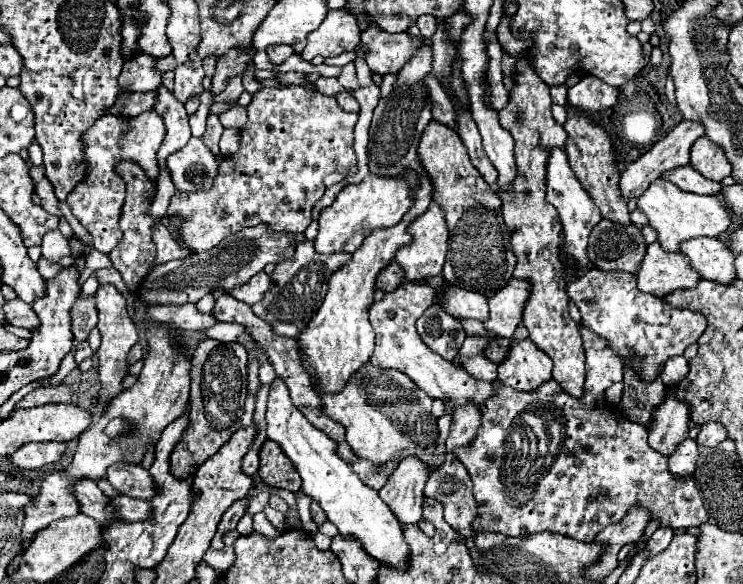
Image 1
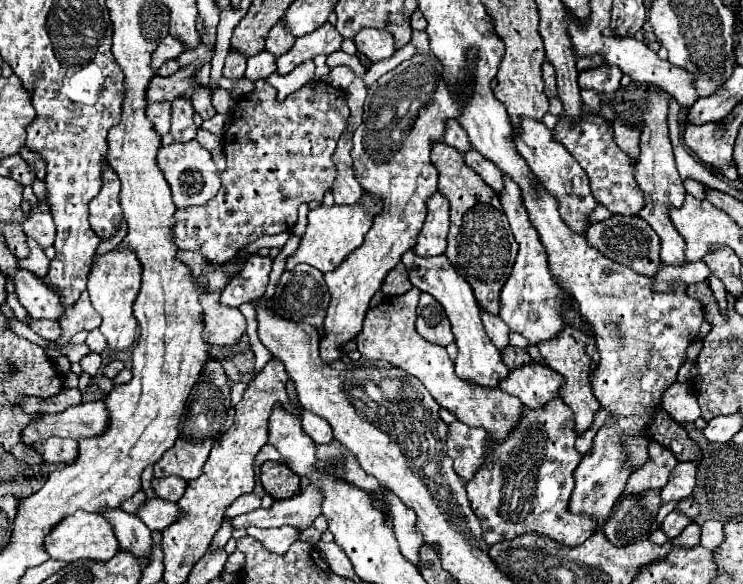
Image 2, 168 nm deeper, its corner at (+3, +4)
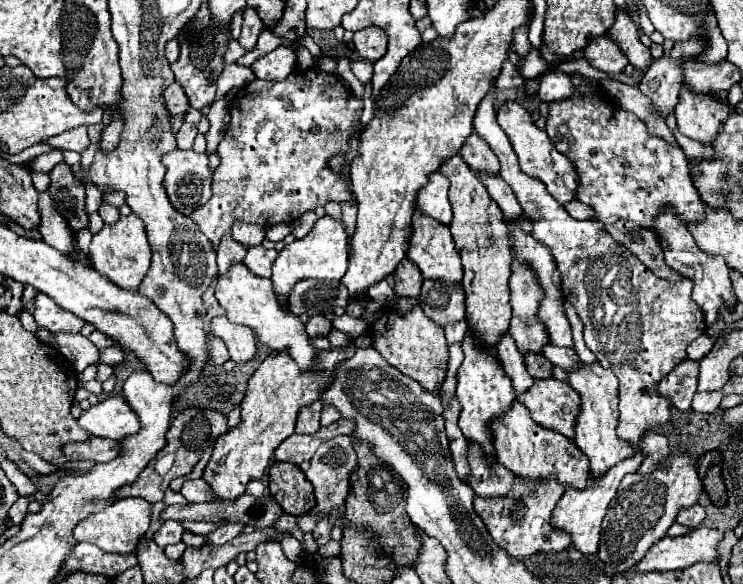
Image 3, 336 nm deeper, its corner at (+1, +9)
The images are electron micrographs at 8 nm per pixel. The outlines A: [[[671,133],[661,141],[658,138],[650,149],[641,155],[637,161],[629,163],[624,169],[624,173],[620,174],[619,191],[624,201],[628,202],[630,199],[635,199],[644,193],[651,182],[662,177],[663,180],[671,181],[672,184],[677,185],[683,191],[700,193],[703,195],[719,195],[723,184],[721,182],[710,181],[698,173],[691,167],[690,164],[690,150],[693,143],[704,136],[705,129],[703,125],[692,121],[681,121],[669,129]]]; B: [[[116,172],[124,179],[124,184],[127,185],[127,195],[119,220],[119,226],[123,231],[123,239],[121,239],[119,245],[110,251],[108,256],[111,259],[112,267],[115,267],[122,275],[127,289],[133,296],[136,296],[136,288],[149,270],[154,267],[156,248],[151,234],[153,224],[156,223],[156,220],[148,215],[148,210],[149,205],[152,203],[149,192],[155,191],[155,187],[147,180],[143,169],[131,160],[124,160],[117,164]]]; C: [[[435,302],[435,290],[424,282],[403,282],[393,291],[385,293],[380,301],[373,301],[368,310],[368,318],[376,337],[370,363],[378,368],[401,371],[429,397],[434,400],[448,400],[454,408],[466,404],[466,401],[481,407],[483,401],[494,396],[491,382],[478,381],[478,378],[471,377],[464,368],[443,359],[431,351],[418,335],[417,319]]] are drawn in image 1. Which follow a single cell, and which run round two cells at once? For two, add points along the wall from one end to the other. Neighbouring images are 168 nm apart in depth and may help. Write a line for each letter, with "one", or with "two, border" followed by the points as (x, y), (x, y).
A: two, border (689, 164), (682, 164), (666, 170), (661, 176)
B: one
C: one

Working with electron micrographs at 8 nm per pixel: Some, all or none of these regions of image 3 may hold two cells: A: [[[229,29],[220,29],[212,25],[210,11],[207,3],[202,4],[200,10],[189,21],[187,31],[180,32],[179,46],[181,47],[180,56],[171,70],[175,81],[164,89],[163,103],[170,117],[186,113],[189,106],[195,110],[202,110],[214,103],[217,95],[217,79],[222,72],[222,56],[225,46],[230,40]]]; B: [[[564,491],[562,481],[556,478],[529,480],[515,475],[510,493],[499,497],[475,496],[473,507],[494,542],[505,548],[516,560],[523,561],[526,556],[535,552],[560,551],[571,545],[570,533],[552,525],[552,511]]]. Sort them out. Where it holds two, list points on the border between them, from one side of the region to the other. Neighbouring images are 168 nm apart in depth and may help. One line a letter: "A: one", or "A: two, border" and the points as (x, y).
A: two, border (174, 81), (182, 89), (189, 105)
B: one

